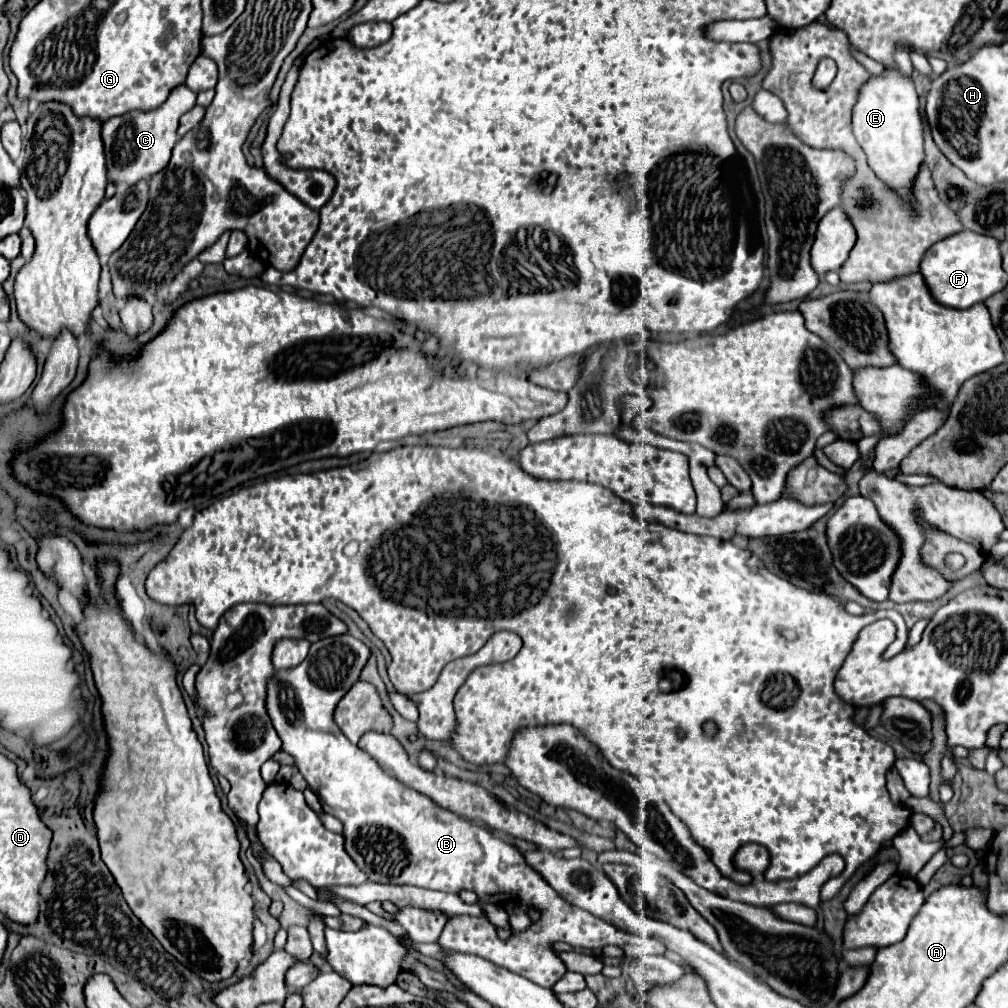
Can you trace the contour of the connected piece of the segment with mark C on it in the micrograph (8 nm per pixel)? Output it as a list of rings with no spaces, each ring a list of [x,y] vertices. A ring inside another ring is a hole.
[[[185,84],[171,90],[167,100],[155,110],[131,110],[121,116],[111,116],[103,124],[105,156],[107,156],[107,178],[115,184],[135,184],[141,178],[157,174],[167,166],[171,150],[177,142],[179,118],[195,106],[197,94]]]

